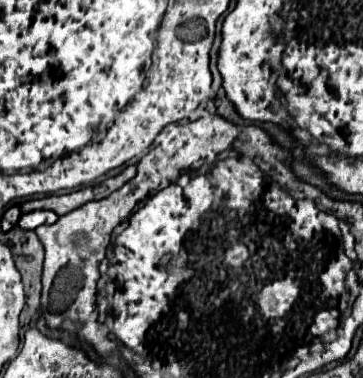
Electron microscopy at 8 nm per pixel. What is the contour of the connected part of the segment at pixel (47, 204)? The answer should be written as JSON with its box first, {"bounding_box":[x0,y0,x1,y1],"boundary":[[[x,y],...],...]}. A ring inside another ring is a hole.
{"bounding_box":[22,188,94,216],"boundary":[[[80,188],[80,190],[74,190],[74,192],[68,192],[68,194],[52,194],[52,196],[46,196],[46,198],[32,198],[32,200],[26,200],[22,204],[22,212],[32,212],[32,210],[52,210],[56,212],[58,216],[64,216],[80,206],[84,206],[86,202],[94,200],[94,192],[90,188]]]}

